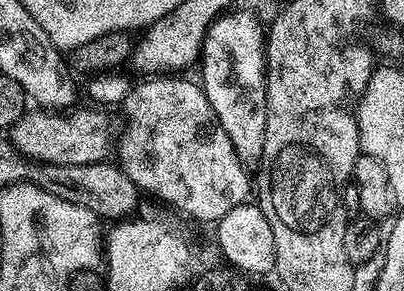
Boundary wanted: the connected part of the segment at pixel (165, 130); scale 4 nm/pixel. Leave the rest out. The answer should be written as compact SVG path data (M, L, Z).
M158 77L147 78L150 80L146 83L137 82L123 101L122 110L128 114L128 125L124 137L118 141L119 166L141 192L150 191L177 207L182 214L200 223L215 225L230 209L249 202L249 168L239 159L199 82L180 79L184 77L154 78Z

